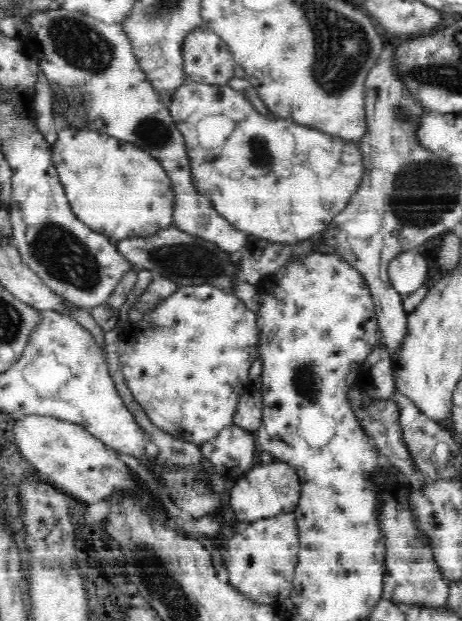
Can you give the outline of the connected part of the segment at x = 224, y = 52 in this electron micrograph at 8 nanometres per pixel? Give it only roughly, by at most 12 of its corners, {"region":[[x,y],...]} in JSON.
{"region":[[209,27],[183,44],[193,82],[227,84],[236,66]]}

